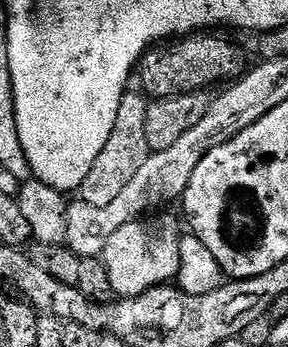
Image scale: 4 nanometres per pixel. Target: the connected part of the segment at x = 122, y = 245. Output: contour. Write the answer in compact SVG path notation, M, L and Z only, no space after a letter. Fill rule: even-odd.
M136 221L129 225L121 225L113 237L105 245L101 260L106 268L106 286L120 299L131 299L134 295L145 293L154 287L162 287L170 284L179 274L179 241L180 232L175 232L171 223L147 223L148 221Z

